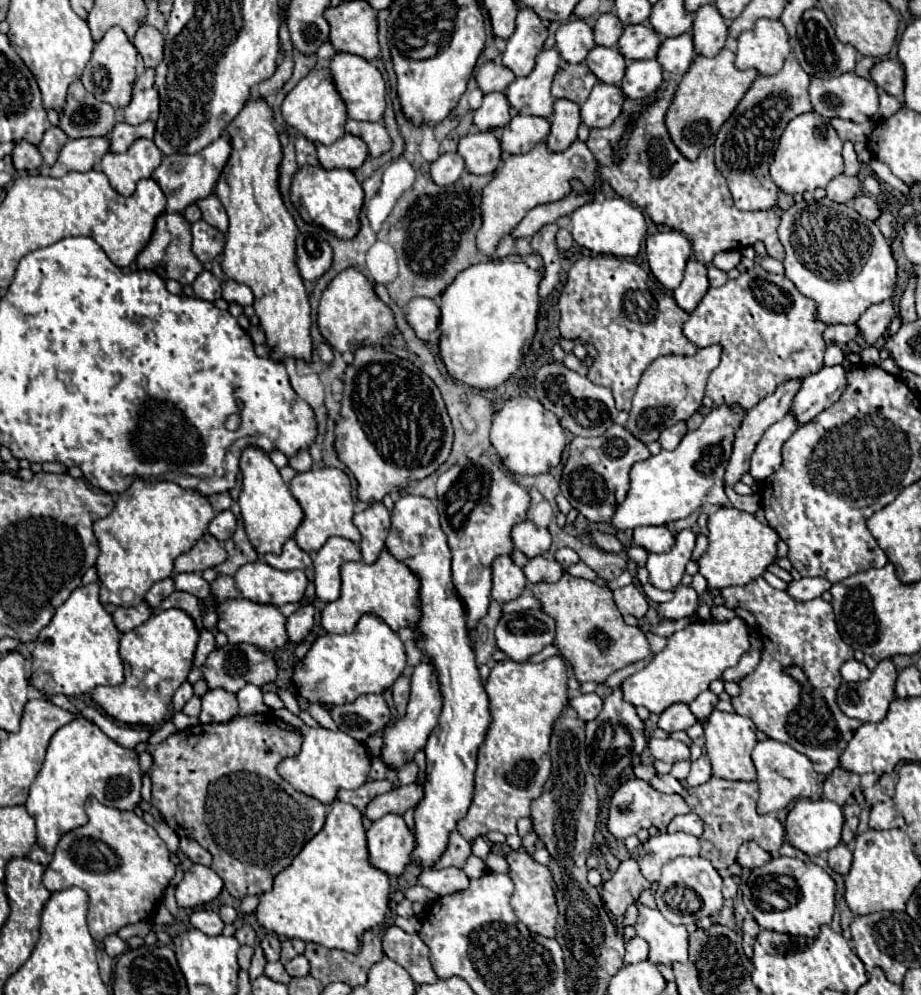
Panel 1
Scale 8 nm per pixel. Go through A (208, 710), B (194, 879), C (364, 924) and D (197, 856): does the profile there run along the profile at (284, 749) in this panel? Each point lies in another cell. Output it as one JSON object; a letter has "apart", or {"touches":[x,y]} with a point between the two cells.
{"A":{"touches":[218,722]},"B":{"touches":[218,875]},"C":{"touches":[297,854]},"D":{"touches":[201,846]}}

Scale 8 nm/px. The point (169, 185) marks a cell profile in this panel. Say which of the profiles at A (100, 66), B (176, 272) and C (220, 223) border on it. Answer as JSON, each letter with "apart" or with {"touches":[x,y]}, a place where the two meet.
{"A":"apart","B":{"touches":[174,212]},"C":{"touches":[204,198]}}

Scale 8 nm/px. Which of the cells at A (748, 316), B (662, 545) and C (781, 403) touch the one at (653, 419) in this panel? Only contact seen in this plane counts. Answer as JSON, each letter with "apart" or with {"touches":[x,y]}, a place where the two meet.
{"A":{"touches":[716,366]},"B":"apart","C":"apart"}

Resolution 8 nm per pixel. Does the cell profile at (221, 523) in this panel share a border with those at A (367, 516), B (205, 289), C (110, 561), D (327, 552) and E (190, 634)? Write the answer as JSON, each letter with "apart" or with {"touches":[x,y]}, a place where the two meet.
{"A":"apart","B":"apart","C":{"touches":[209,522]},"D":"apart","E":"apart"}

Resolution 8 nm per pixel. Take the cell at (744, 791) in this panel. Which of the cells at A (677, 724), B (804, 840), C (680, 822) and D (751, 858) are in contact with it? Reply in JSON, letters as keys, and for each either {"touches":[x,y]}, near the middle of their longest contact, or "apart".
{"A":"apart","B":{"touches":[784,833]},"C":{"touches":[701,820]},"D":{"touches":[757,844]}}

